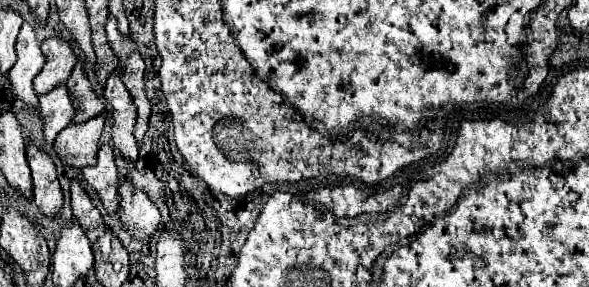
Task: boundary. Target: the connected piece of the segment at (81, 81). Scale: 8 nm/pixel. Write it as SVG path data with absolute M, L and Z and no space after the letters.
M76 65L72 69L72 75L66 81L66 87L68 87L68 93L70 93L72 105L76 109L76 115L74 115L72 123L84 123L92 117L98 117L104 111L104 103L96 97L82 65Z

